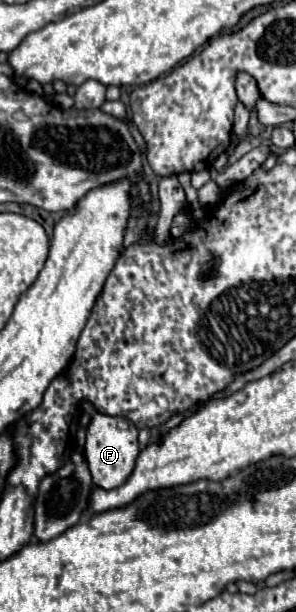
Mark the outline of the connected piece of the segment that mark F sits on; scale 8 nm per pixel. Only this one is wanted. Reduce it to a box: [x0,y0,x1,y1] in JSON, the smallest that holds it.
[83,403,139,489]

